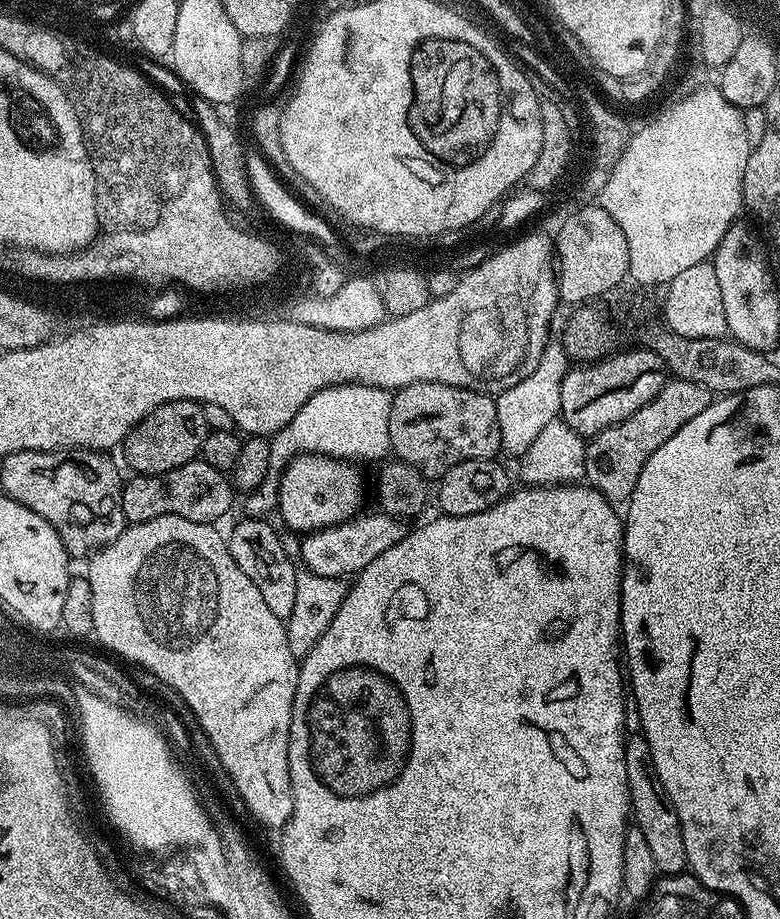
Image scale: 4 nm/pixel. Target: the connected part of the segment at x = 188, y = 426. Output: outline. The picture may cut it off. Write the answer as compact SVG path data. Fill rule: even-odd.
M194 400L167 401L153 412L146 414L124 439L122 451L133 473L153 476L189 464L201 455L204 439L210 431L205 410Z

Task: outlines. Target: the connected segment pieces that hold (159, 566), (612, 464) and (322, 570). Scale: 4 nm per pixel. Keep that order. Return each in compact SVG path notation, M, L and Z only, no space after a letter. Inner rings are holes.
M159 516L153 520L147 520L141 524L128 524L124 533L114 542L98 552L91 553L87 561L88 572L86 578L90 582L90 594L94 598L94 626L92 631L95 639L100 639L112 652L117 652L124 660L145 668L152 676L157 676L159 683L172 688L181 696L188 705L189 711L200 724L201 730L211 742L217 752L220 764L232 780L235 795L246 807L252 811L256 820L261 820L268 828L283 829L284 823L292 816L292 787L290 786L290 766L288 765L288 747L290 746L290 718L294 706L294 694L298 690L298 674L300 665L298 657L290 654L290 642L285 621L279 620L266 606L258 586L242 574L242 566L234 562L234 558L228 549L227 539L215 532L212 524L199 524L190 522L186 518L177 516Z
M669 379L662 386L662 390L658 390L654 399L646 402L646 406L642 406L642 410L630 414L630 418L626 418L621 424L602 430L597 436L591 437L587 441L583 479L591 487L597 488L606 499L613 502L619 502L619 500L627 502L634 494L634 486L638 486L638 474L642 474L642 466L646 466L646 462L650 462L650 454L654 454L654 450L658 450L658 446L662 446L662 442L674 438L674 434L678 434L678 430L682 430L682 426L686 426L686 422L690 422L690 418L702 414L702 410L706 410L706 406L710 406L713 399L713 393L709 392L706 386L698 386L698 382Z
M376 510L373 516L357 514L350 520L344 520L341 524L326 526L316 532L307 533L300 544L299 559L304 559L303 567L314 574L322 574L326 578L344 578L351 574L358 574L378 554L386 554L390 546L398 546L402 538L408 535L410 528L403 519L388 515L383 510Z

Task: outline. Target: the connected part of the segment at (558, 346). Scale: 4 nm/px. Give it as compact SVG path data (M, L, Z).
M549 341L543 350L543 356L539 360L534 372L506 390L497 395L496 409L500 428L501 449L514 458L521 457L538 433L549 424L550 421L559 417L561 408L561 388L565 375L568 373L570 361L565 353L561 341Z

